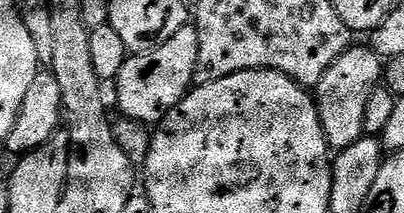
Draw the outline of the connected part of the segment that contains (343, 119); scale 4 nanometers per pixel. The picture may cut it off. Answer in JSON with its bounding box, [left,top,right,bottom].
[315,45,383,151]

